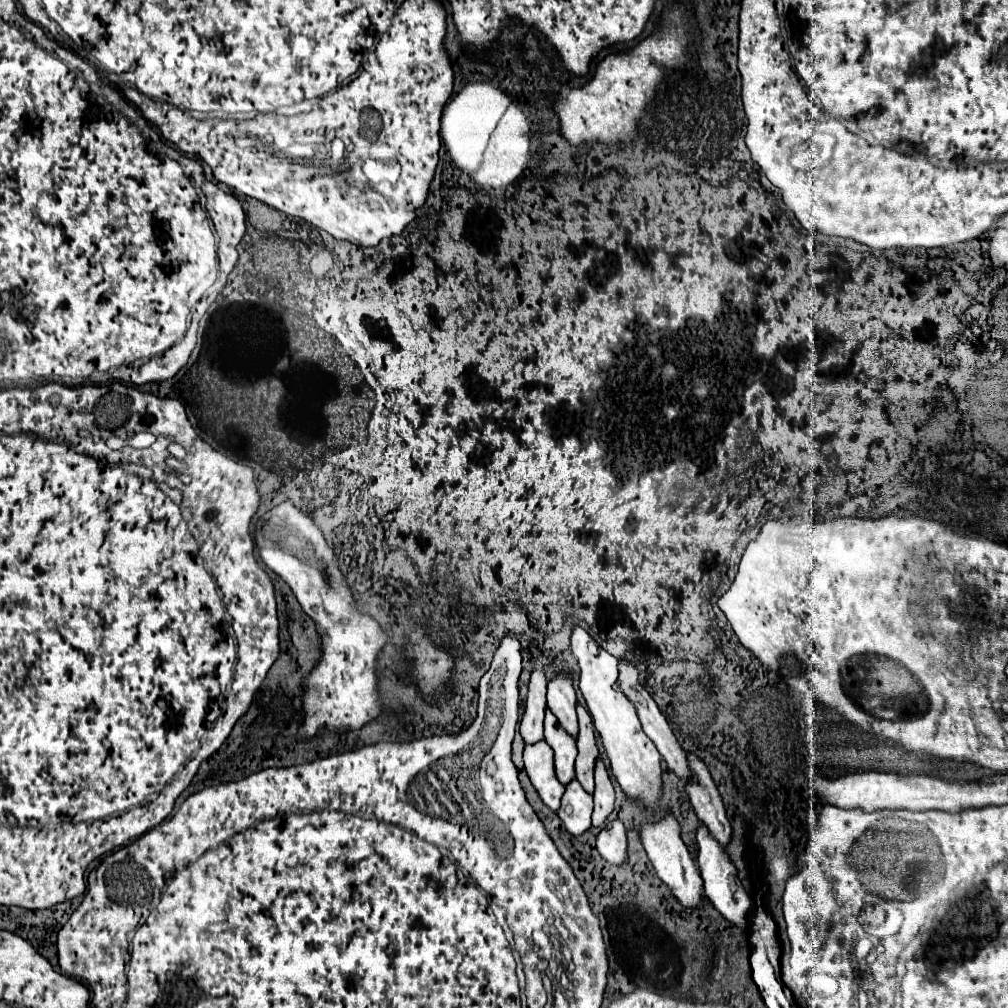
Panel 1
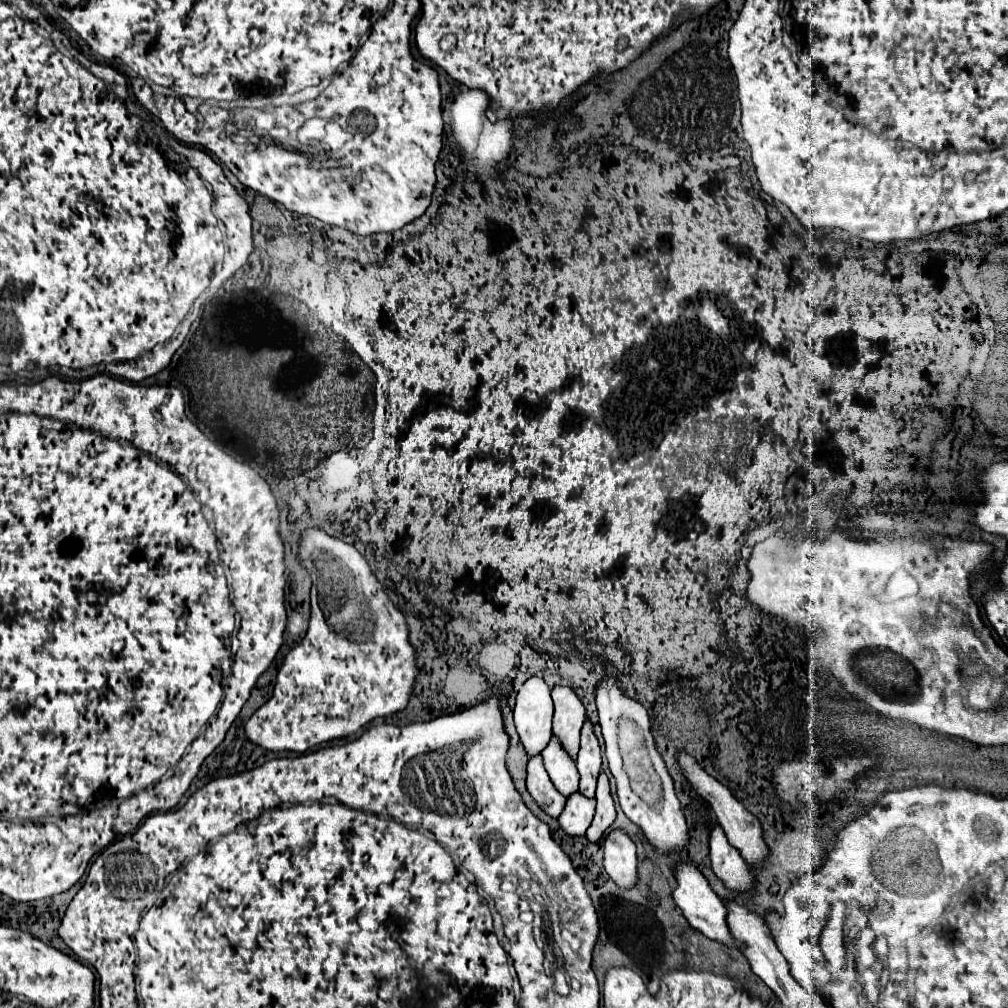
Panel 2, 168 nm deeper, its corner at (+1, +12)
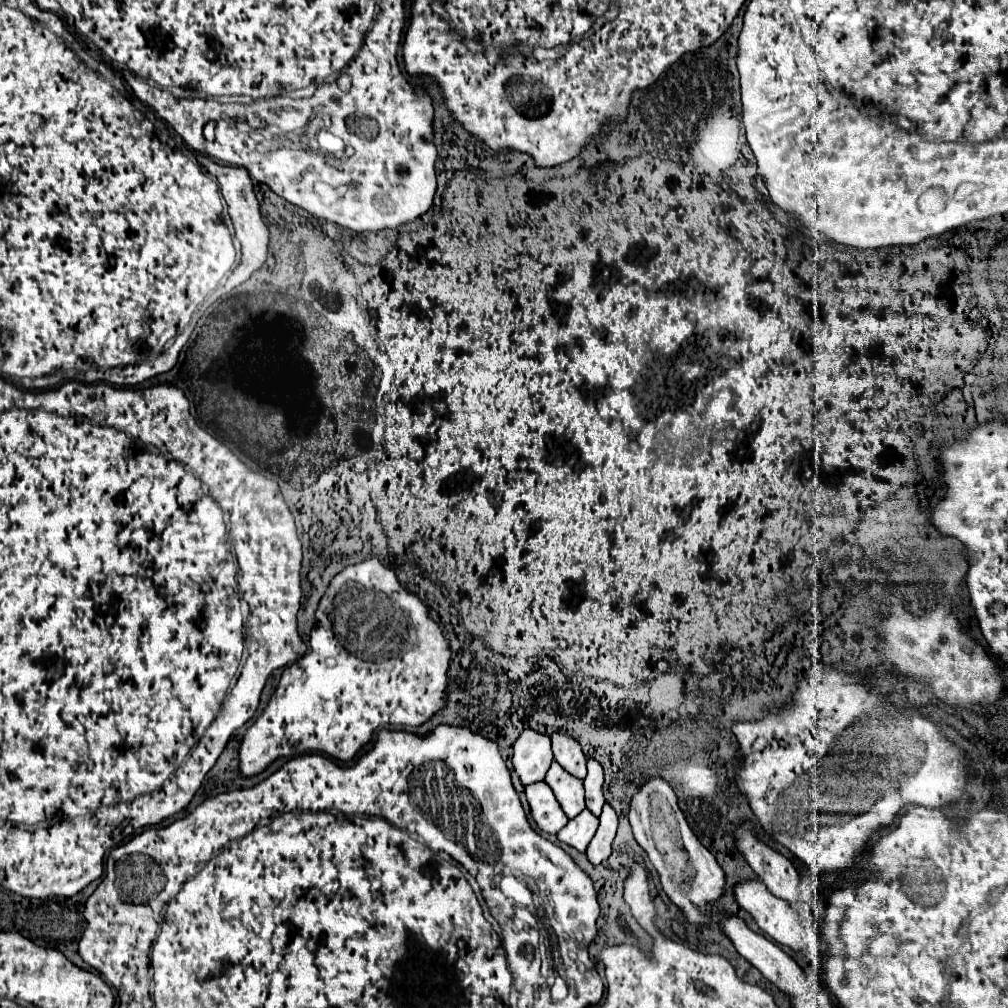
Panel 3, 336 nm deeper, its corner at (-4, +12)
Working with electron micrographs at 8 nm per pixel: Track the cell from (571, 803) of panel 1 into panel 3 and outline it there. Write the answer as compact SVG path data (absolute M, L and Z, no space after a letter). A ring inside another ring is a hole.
M586 809L586 811L582 811L582 815L576 815L574 819L570 819L568 825L556 837L558 837L558 841L584 853L596 833L596 829L598 829L598 817L590 815L590 811Z

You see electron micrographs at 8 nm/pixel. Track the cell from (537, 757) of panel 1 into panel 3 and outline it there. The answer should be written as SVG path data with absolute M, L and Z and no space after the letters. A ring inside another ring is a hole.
M544 781L526 787L526 801L530 805L532 819L544 833L556 835L568 823L562 807L558 807L554 793L550 791L550 787L546 787Z

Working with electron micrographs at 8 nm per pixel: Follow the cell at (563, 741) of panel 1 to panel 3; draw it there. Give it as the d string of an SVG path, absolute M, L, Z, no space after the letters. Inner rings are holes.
M552 763L552 767L548 769L544 781L554 791L556 799L562 805L562 809L564 809L564 813L566 813L568 819L574 819L578 813L582 813L586 809L584 787L582 787L580 779L574 779L572 775L566 775L562 771L562 767L558 767L556 763Z

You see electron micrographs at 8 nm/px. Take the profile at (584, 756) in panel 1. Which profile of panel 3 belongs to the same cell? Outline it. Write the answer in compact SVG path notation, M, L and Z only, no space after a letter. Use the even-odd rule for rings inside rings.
M596 759L588 761L588 775L584 779L584 789L586 789L586 807L592 811L592 815L600 817L602 807L604 807L604 771Z

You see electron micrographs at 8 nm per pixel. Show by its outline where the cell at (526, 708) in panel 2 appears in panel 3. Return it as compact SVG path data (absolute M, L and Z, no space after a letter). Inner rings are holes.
M524 729L514 743L512 765L520 777L520 783L526 787L544 779L552 763L550 737L532 729Z

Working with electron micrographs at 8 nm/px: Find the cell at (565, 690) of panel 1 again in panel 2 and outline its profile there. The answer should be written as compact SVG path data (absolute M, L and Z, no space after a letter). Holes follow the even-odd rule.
M555 685L551 687L551 697L555 703L553 733L561 739L563 747L571 757L579 751L579 731L585 719L585 707L571 687Z

